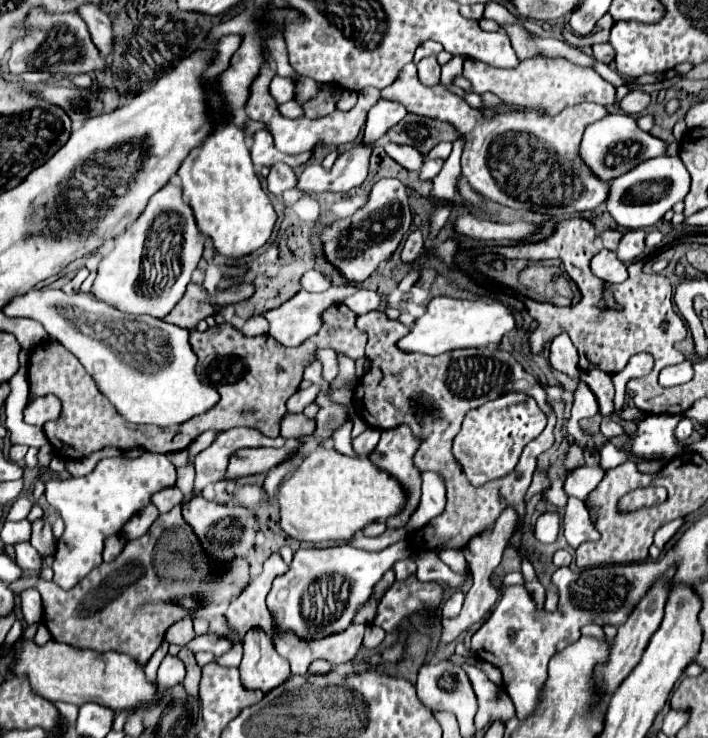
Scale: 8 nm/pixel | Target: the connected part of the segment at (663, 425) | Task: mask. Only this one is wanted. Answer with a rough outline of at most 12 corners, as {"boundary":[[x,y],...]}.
{"boundary":[[648,415],[632,455],[670,461],[686,447],[674,431],[683,415]]}

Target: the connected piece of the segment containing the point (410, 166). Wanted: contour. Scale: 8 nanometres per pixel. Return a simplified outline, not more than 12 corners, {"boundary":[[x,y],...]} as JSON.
{"boundary":[[386,145],[386,153],[400,167],[420,171],[424,159],[414,147]]}

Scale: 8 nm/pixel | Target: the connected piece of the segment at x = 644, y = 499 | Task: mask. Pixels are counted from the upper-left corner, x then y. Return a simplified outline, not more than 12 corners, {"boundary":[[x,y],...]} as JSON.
{"boundary":[[644,487],[620,499],[622,511],[658,505],[666,499],[664,487]]}

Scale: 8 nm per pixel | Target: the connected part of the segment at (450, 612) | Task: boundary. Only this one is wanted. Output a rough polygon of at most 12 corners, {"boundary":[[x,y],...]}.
{"boundary":[[454,591],[442,603],[442,617],[454,619],[464,603],[464,593]]}

